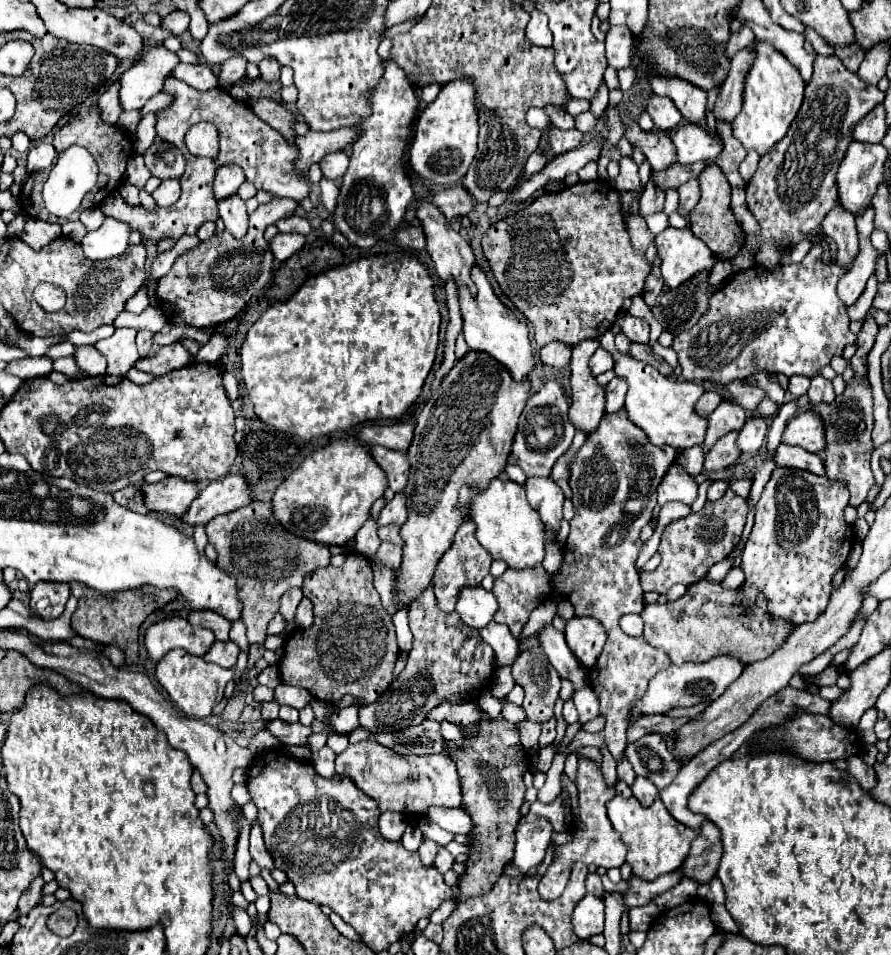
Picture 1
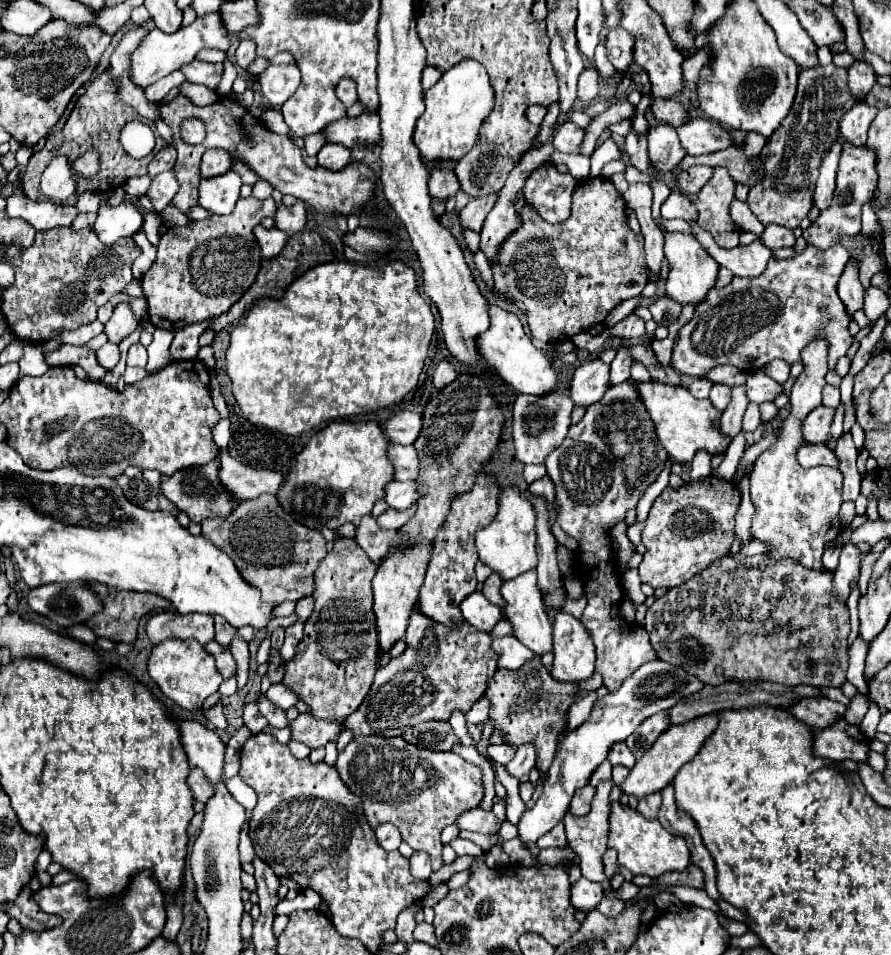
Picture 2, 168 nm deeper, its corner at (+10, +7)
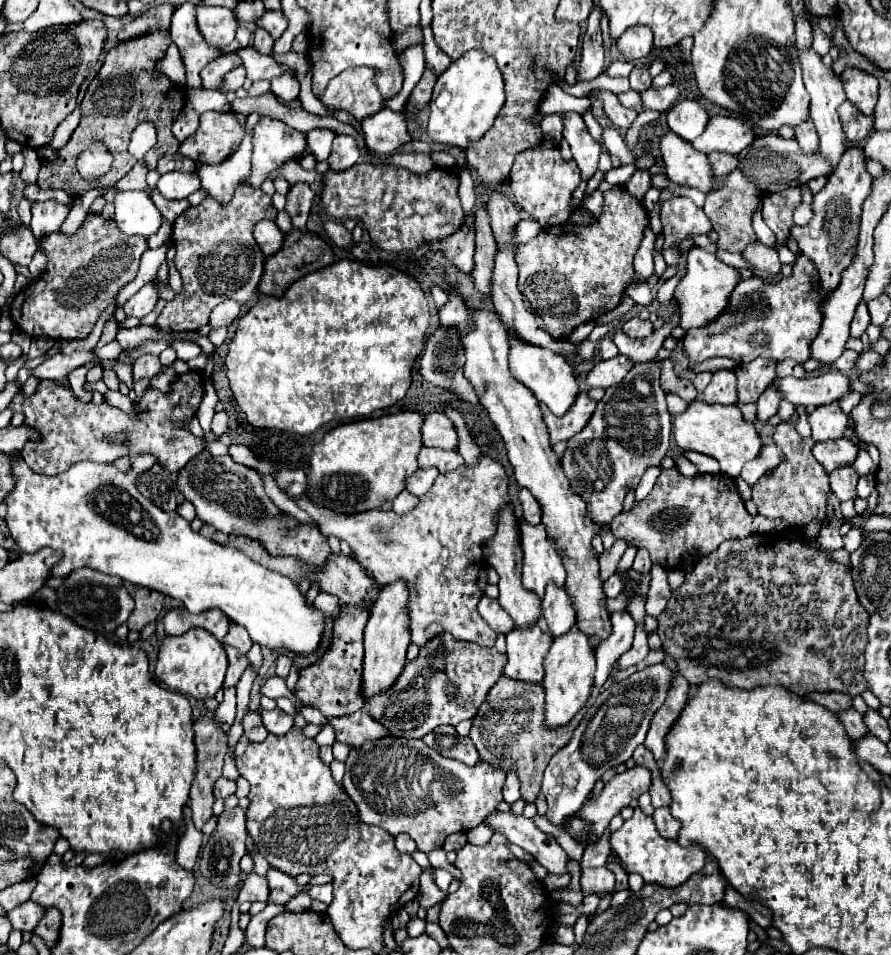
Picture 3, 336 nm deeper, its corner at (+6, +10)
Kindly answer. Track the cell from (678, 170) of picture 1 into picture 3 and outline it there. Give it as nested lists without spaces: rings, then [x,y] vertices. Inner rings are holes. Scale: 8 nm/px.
[[[766,134],[760,136],[754,146],[740,152],[740,166],[738,166],[752,182],[756,182],[764,192],[780,192],[790,186],[802,186],[808,184],[808,180],[818,176],[830,176],[834,172],[832,164],[826,162],[818,152],[816,154],[804,154],[796,140],[780,138],[778,134]]]

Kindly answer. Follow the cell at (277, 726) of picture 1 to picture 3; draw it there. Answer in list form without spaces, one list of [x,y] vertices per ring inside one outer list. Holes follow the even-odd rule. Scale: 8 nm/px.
[[[358,710],[356,714],[342,716],[342,718],[332,718],[330,720],[332,728],[336,730],[336,740],[344,742],[348,746],[362,746],[366,740],[378,740],[382,736],[390,736],[390,732],[372,718],[372,714],[366,710]]]

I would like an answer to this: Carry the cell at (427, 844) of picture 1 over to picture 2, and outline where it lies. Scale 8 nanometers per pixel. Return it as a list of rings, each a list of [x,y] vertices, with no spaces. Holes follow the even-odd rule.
[[[414,851],[410,857],[410,873],[416,879],[428,879],[432,869],[430,869],[430,857],[424,851]]]

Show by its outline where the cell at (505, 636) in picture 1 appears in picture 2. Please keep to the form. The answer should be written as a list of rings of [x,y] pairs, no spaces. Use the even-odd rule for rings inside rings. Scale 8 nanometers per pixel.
[[[514,635],[492,639],[492,649],[498,655],[500,669],[518,669],[534,657],[534,653],[526,645],[522,645]]]

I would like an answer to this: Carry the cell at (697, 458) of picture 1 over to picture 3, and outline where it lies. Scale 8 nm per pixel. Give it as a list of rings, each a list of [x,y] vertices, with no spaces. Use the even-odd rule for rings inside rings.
[[[616,540],[610,550],[604,550],[600,554],[600,578],[608,580],[612,574],[616,574],[616,566],[624,554],[628,544],[624,540]]]

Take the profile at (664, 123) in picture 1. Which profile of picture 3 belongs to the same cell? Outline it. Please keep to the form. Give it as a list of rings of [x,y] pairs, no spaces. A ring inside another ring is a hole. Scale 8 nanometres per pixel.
[[[680,100],[668,112],[670,130],[688,142],[702,134],[708,120],[708,112],[696,100]]]

